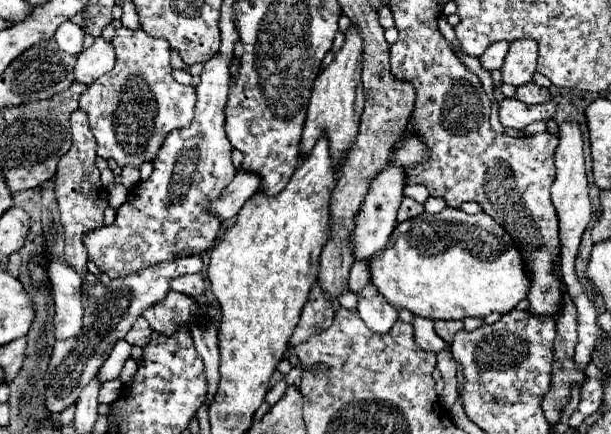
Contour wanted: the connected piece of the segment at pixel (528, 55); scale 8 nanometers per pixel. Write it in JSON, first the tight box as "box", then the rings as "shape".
{"box":[502,39,538,87],"shape":[[[516,39],[510,43],[510,51],[502,65],[502,81],[514,87],[526,85],[532,81],[536,73],[536,59],[538,59],[538,45],[532,39]]]}

